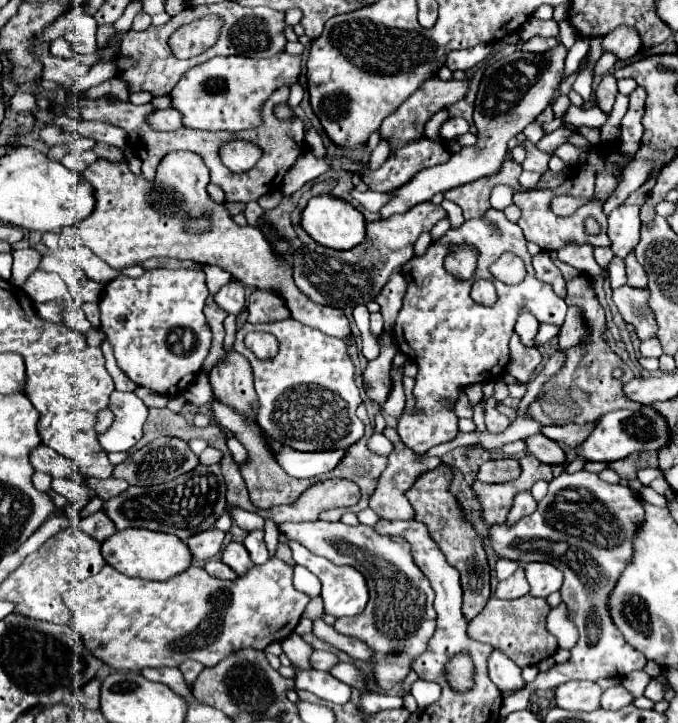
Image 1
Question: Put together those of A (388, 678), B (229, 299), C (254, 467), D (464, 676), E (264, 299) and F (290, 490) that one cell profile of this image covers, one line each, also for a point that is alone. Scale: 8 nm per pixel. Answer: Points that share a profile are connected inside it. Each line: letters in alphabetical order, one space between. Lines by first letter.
A
B
C F
D
E

